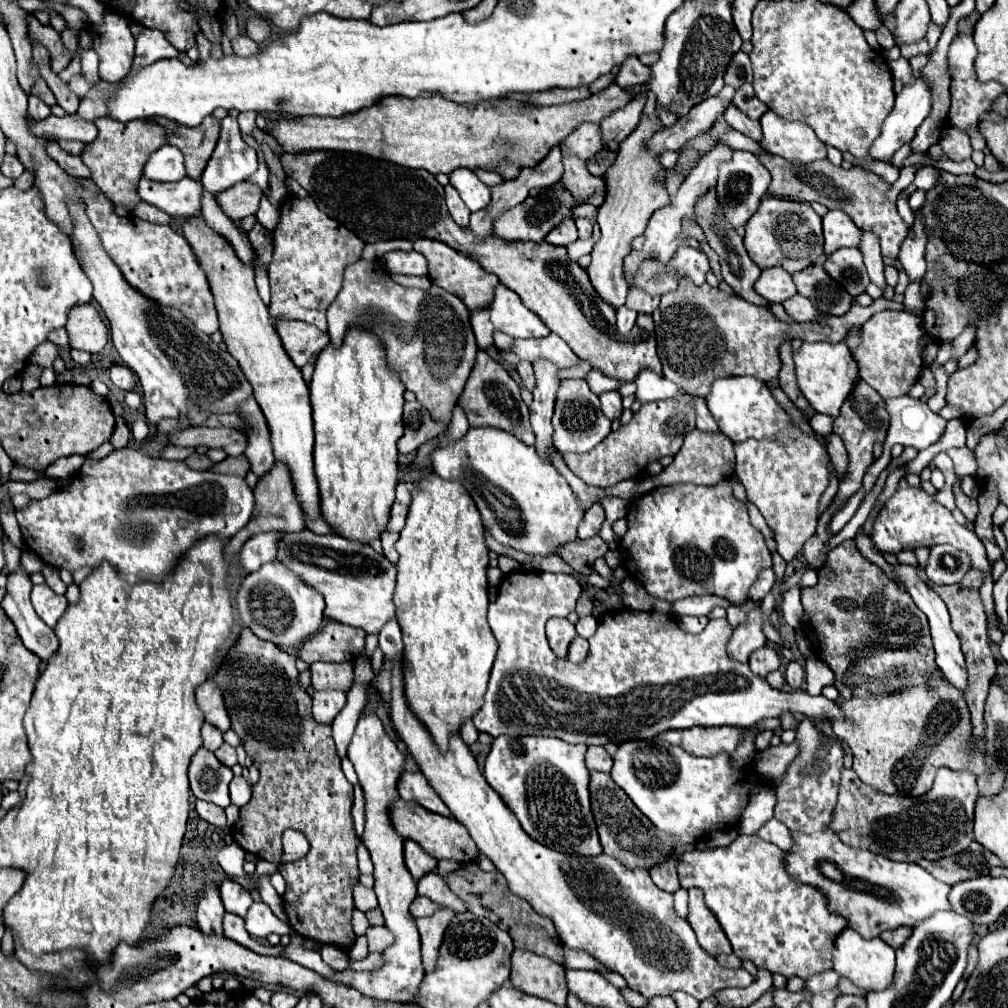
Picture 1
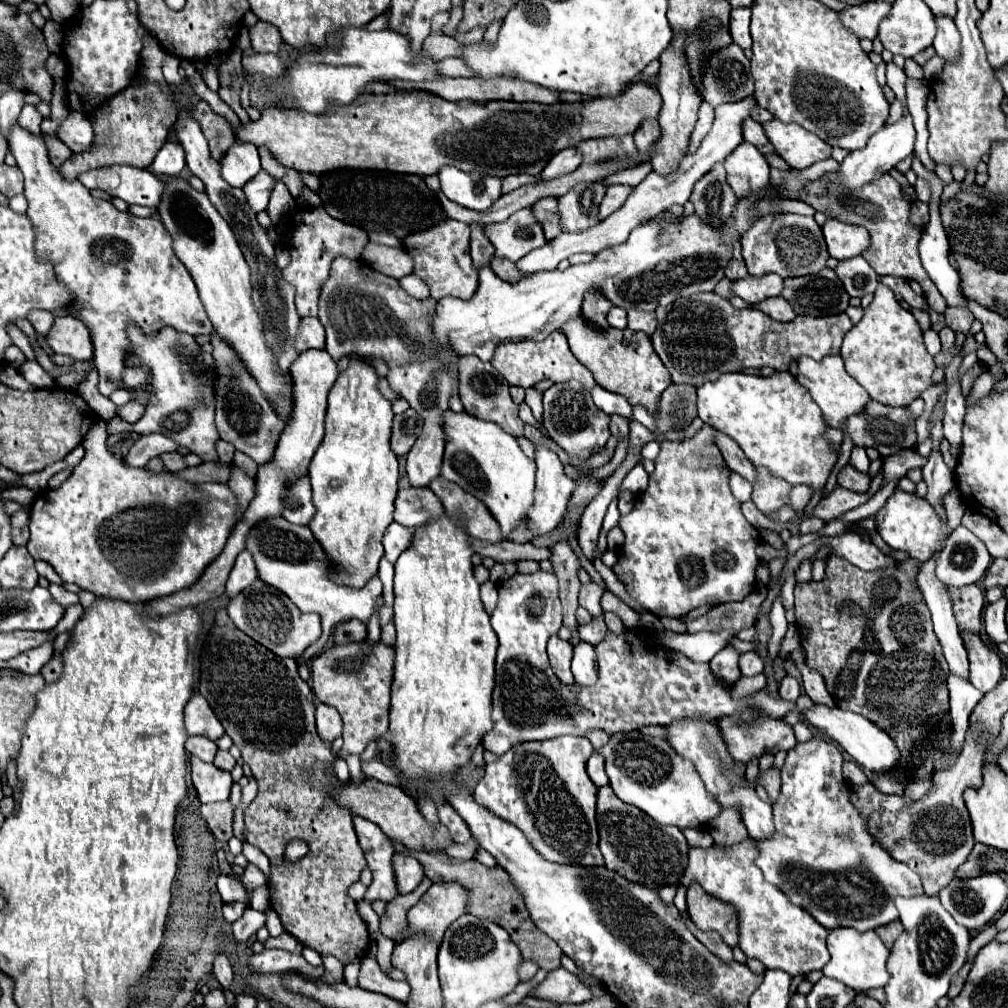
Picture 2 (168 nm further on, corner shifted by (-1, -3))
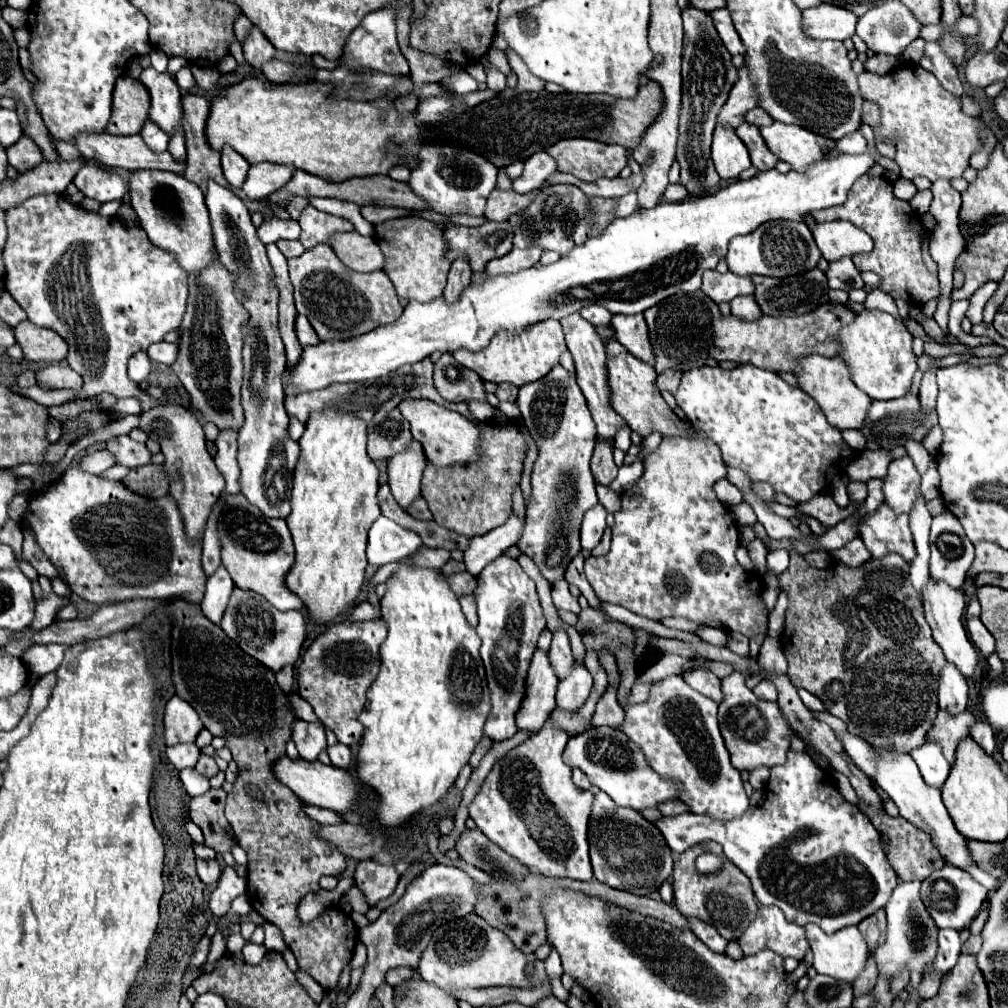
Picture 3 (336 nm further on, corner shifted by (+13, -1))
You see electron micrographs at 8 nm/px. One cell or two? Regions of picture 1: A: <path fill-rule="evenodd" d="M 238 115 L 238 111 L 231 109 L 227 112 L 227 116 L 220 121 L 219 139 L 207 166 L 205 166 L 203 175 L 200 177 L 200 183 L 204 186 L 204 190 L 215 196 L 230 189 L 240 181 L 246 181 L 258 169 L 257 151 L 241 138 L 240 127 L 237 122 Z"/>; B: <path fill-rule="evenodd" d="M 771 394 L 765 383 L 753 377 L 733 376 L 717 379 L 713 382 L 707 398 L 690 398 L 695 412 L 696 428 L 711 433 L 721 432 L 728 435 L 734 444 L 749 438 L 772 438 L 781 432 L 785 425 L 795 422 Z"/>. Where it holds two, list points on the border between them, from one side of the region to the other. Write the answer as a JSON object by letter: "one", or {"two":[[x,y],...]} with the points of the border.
{"A":"one","B":{"two":[[705,398],[708,411],[714,418],[719,431]]}}

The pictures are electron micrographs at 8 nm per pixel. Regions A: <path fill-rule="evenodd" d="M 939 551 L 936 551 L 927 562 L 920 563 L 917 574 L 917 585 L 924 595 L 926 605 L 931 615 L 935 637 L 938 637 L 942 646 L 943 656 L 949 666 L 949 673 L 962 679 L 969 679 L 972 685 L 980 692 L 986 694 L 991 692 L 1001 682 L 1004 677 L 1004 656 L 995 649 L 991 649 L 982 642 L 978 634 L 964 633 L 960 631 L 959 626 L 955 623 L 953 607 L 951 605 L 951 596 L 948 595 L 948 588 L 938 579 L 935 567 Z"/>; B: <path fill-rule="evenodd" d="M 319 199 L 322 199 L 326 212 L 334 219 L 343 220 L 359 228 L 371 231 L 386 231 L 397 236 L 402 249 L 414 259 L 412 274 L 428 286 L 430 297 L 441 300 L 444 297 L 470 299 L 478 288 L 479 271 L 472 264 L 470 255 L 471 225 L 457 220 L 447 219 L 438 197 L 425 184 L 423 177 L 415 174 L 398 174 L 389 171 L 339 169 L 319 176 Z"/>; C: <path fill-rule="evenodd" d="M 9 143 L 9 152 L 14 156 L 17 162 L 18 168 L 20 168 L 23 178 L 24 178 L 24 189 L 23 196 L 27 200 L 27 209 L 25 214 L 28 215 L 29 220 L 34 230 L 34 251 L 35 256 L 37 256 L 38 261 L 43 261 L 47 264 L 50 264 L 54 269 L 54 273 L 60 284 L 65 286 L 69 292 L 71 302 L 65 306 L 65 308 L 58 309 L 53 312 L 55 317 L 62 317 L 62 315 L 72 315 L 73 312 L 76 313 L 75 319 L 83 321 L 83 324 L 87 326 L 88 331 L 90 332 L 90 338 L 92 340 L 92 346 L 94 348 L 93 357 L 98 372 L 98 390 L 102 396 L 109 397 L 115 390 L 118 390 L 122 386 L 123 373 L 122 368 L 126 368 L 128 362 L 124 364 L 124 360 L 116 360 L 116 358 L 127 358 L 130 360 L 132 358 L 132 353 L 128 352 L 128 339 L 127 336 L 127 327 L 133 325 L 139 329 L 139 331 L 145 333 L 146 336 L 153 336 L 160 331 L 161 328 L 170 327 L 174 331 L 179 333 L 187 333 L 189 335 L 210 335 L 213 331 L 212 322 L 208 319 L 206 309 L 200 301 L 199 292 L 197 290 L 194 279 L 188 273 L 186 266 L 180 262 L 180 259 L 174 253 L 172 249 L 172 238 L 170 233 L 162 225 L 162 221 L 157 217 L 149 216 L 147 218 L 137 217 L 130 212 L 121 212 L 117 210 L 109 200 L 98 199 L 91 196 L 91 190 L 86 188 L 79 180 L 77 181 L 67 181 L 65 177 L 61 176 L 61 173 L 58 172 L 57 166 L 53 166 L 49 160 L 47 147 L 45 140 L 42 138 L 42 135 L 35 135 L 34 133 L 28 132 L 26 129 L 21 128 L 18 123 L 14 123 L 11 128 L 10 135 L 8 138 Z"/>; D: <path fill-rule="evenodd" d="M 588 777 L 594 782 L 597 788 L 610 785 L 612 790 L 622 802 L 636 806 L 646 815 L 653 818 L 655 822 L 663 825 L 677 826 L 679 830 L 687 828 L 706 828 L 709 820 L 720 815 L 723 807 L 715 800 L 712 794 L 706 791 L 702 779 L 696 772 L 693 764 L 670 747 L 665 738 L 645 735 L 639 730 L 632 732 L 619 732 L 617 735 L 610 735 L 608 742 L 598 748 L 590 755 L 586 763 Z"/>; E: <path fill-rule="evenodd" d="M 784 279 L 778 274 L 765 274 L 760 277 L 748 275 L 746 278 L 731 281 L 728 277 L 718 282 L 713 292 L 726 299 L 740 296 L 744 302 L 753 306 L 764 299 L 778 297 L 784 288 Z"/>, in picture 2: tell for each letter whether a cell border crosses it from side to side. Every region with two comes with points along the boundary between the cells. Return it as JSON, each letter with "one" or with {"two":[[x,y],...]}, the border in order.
{"A":{"two":[[961,631],[959,636],[968,660],[969,678]]},"B":{"two":[[446,219],[443,218],[424,230],[413,231],[400,240]]},"C":"one","D":{"two":[[595,752],[603,759],[604,770],[609,784]]},"E":"one"}

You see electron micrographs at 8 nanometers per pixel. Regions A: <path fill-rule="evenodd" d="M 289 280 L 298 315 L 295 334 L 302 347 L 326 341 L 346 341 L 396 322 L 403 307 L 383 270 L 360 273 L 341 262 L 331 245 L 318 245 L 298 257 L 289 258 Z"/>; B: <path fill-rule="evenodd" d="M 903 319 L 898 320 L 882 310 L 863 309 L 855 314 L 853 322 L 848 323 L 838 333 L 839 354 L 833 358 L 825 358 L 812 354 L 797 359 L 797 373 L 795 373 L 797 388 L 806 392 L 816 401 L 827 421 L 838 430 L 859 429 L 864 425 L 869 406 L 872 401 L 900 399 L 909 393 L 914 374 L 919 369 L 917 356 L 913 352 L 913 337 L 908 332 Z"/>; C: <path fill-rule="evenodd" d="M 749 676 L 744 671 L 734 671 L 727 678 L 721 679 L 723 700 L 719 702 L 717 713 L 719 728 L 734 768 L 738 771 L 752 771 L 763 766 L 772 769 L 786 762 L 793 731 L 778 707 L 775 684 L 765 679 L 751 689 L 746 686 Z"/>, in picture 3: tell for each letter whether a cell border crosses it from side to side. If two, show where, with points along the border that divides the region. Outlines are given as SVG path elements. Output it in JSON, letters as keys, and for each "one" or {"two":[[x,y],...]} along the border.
{"A":{"two":[[298,315],[302,314],[307,319],[320,340]]},"B":{"two":[[838,355],[846,367],[851,381],[872,400]]},"C":{"two":[[753,689],[752,691],[761,699],[776,702]]}}

